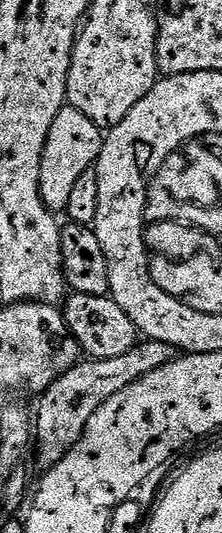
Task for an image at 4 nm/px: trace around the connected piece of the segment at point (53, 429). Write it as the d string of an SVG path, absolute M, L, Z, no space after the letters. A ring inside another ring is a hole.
M143 339L132 349L125 351L125 355L117 355L113 359L101 359L100 357L83 359L78 365L65 371L65 375L61 375L61 379L57 379L57 383L50 385L38 398L39 413L37 409L37 416L33 421L33 437L37 442L37 449L39 445L40 470L46 471L53 468L76 445L81 439L89 419L93 419L93 411L97 411L97 407L101 407L101 403L105 403L113 395L117 395L117 391L125 391L125 387L129 387L133 383L137 383L137 379L149 375L149 371L157 371L157 367L165 367L165 363L175 360L176 356L177 351L169 343Z

